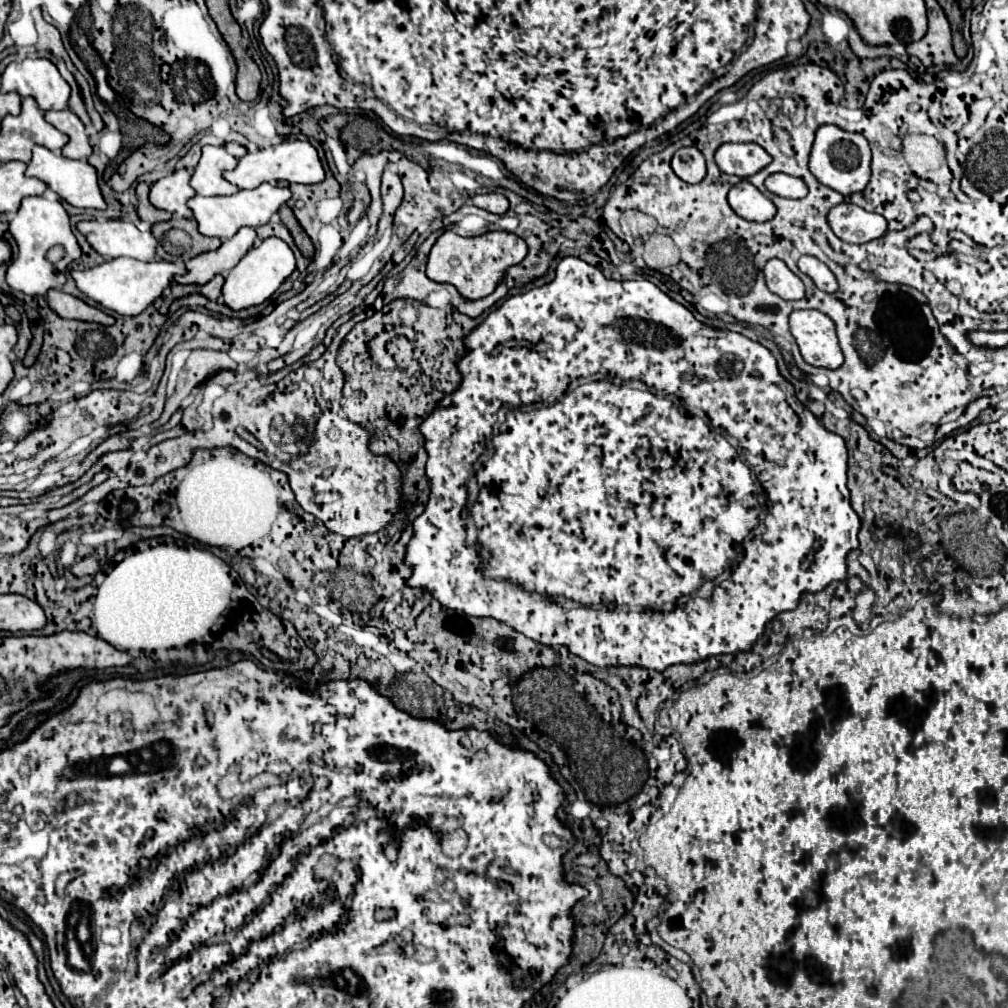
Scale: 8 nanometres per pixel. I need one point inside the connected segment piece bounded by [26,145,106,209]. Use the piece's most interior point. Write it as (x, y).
(76, 182)

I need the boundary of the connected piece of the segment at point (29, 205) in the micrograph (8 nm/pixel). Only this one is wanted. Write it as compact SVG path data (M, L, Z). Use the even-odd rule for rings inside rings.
M26 197L10 221L10 233L18 243L18 257L8 265L8 285L26 295L46 295L50 289L62 289L66 283L66 267L82 255L62 203L48 201L44 197ZM54 245L62 245L66 249L66 255L60 261L50 263L46 259L46 253Z

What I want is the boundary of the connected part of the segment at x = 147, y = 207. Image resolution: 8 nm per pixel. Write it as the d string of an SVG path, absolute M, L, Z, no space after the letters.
M138 183L136 185L136 195L138 195L138 217L142 221L148 223L158 223L158 221L170 221L172 215L168 211L156 209L150 201L148 201L148 185L146 183Z

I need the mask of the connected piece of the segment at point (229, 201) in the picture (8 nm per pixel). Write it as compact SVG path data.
M262 183L260 187L256 187L252 191L238 191L238 193L230 195L230 197L194 195L192 199L188 199L188 207L194 213L202 235L218 237L218 239L224 241L224 239L234 237L240 227L266 225L270 221L270 217L280 209L280 205L284 205L290 197L292 197L292 193L290 193L288 187L274 187L270 183Z

